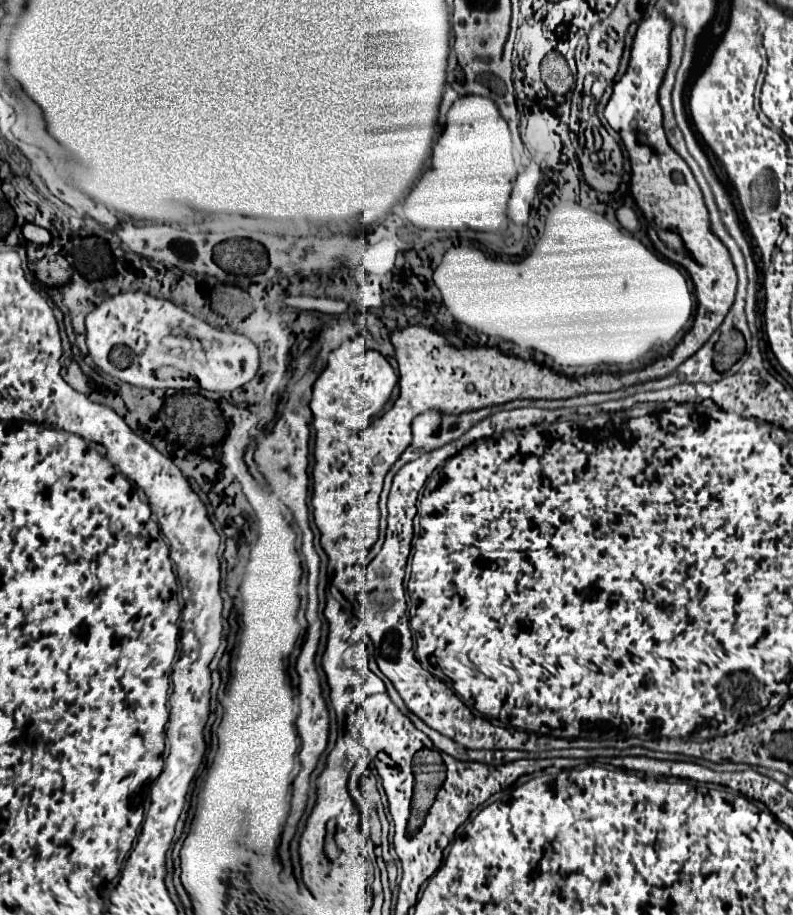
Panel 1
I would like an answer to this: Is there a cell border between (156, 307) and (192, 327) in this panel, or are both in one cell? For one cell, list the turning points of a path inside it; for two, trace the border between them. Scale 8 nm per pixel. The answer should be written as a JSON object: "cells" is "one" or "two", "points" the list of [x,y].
{"cells":"one","points":[[156,315],[187,317]]}

